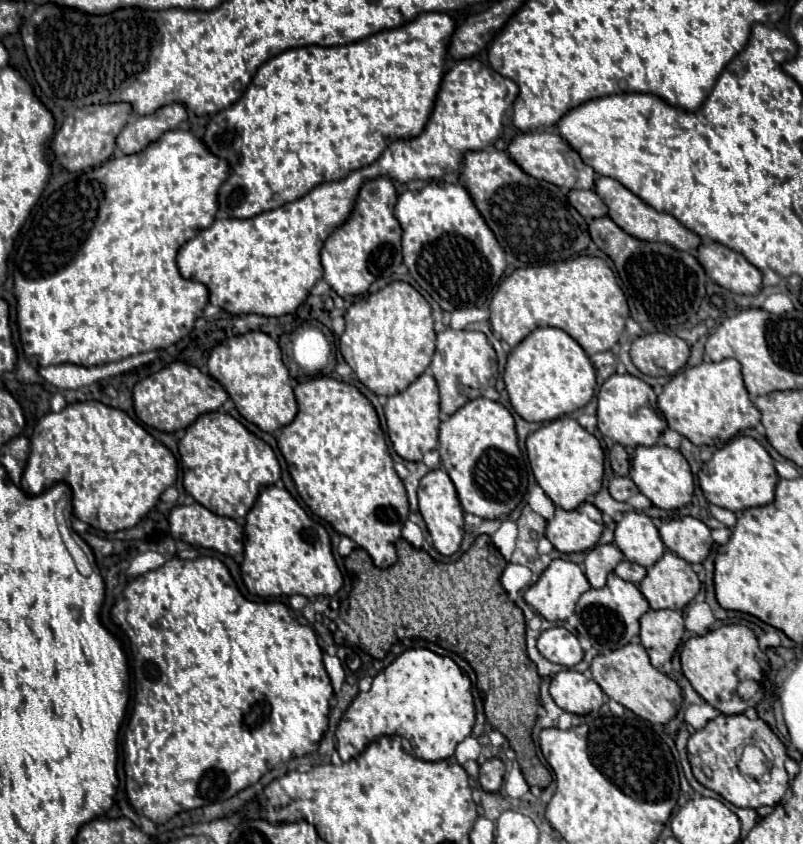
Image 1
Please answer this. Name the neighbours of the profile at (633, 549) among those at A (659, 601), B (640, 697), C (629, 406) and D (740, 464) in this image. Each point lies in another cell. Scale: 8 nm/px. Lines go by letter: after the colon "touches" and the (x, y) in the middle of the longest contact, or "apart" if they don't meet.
A: touches (658, 560)
B: apart
C: apart
D: apart

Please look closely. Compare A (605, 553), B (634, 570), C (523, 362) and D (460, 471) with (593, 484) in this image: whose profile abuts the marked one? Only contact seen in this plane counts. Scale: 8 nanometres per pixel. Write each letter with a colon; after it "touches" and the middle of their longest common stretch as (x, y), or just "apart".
A: apart
B: apart
C: touches (557, 418)
D: touches (528, 464)

